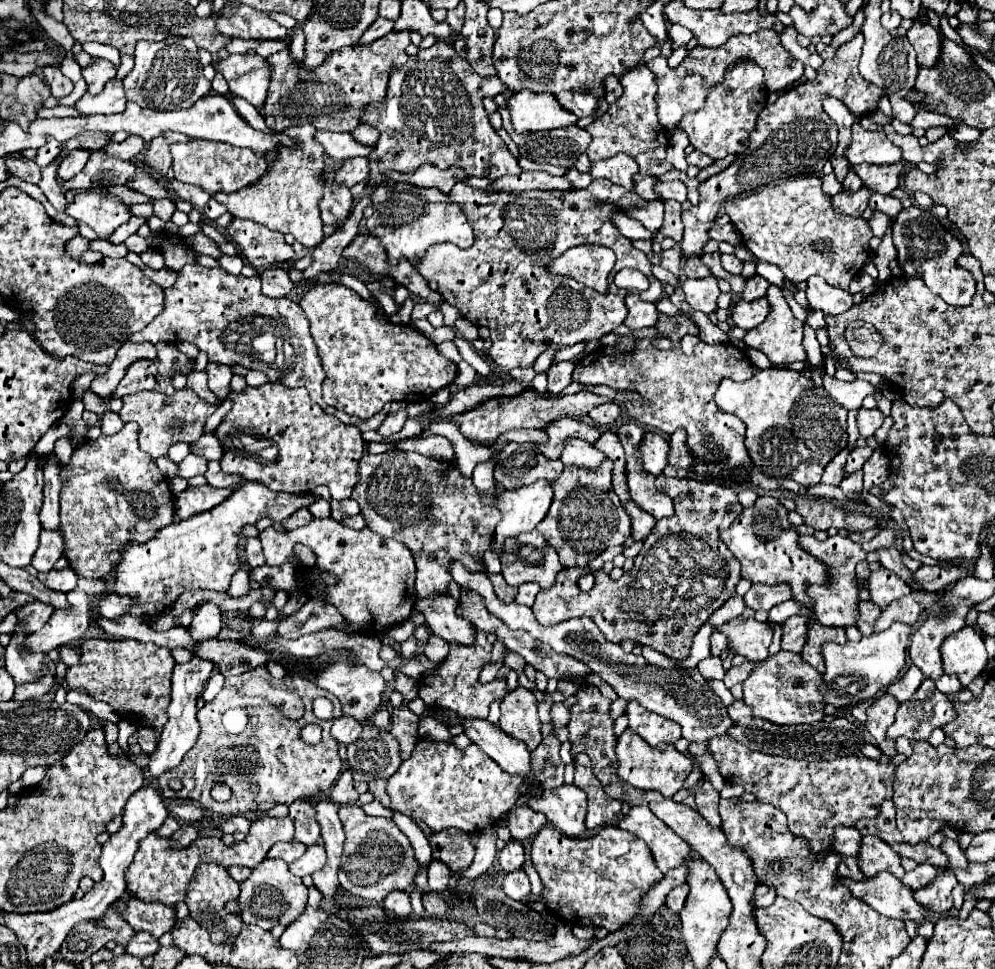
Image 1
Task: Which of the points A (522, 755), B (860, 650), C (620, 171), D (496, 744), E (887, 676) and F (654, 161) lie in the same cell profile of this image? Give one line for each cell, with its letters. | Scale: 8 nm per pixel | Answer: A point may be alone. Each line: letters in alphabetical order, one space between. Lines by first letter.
A D
B E
C
F

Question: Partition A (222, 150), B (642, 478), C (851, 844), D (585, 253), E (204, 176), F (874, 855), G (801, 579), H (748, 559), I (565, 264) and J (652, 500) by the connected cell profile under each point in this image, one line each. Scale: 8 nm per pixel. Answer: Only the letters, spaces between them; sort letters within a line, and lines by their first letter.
A E
B J
C
D I
F
G H

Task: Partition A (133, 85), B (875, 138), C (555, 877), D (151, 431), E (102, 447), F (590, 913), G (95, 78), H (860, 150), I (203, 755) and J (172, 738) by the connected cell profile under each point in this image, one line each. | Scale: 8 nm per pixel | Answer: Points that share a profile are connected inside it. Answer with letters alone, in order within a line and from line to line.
A
B H
C F
D
E
G
I
J

